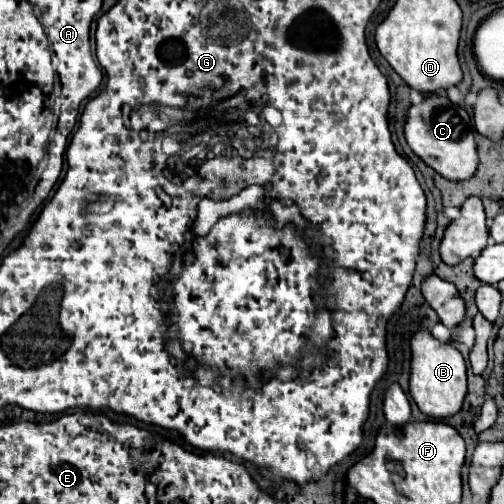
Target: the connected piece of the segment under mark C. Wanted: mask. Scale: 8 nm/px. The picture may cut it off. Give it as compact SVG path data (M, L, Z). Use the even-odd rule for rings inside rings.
M426 94L420 104L412 104L406 122L404 136L414 154L418 154L430 168L448 180L466 180L476 170L476 144L474 144L474 124L468 112L450 102L444 94Z

